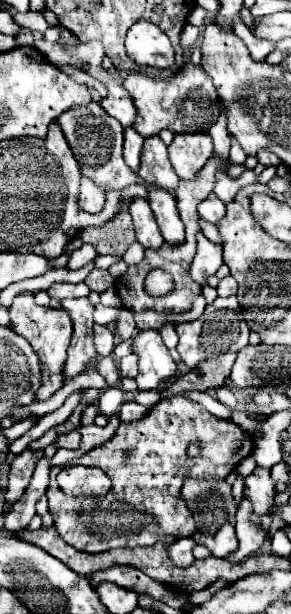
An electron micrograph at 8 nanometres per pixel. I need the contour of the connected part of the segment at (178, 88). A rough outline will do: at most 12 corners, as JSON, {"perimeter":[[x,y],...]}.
{"perimeter":[[187,59],[167,81],[133,71],[123,87],[143,137],[209,131],[219,97]]}

